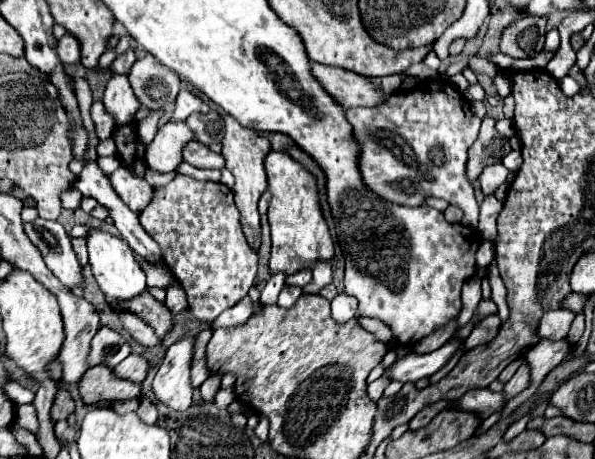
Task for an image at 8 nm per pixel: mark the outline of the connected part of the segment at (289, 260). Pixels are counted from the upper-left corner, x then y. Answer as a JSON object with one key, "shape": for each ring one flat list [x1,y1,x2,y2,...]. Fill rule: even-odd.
{"shape":[[271,151,265,157,265,171,271,191,271,203,267,211,271,225,271,239,273,239,271,257,269,257,271,273,283,271,291,275,303,267,309,267,317,259,331,259,333,241,331,241,329,225,321,211,315,175,309,173,299,161,295,161,291,155,283,151]]}

